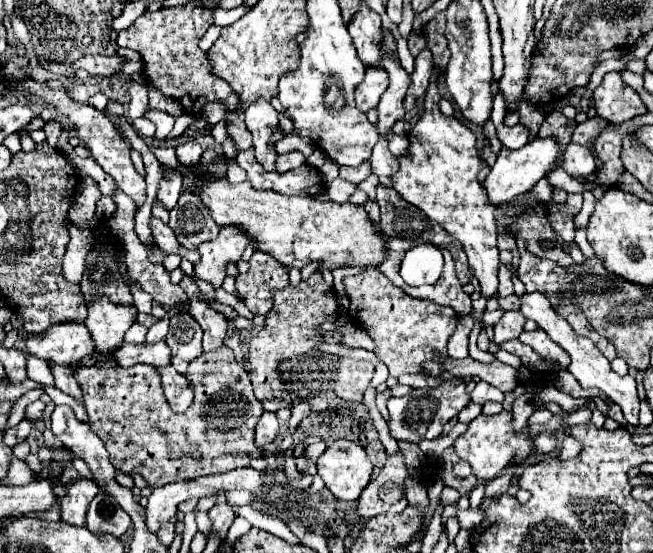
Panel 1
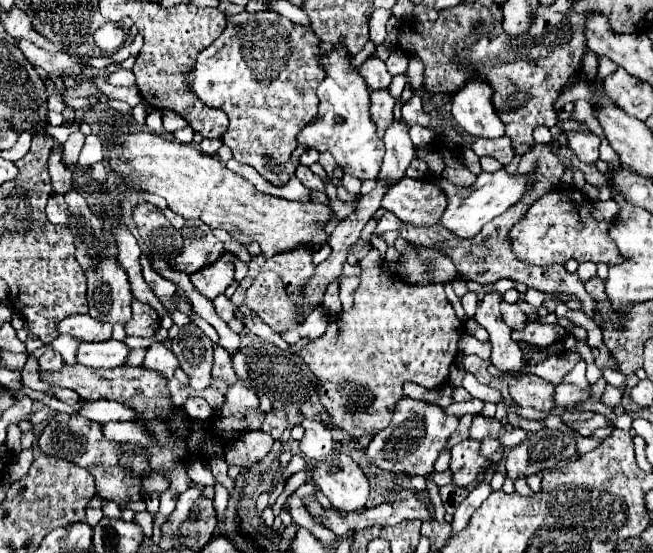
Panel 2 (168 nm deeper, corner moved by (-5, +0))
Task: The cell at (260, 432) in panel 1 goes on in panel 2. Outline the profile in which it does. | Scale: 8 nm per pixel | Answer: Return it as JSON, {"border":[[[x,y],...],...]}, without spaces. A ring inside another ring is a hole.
{"border":[[[260,430],[246,432],[240,440],[232,442],[226,452],[228,466],[238,466],[242,470],[250,470],[256,462],[260,462],[272,450],[272,436]]]}

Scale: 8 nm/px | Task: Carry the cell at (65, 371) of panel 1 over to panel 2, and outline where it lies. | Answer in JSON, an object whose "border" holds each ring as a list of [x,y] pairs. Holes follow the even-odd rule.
{"border":[[[48,348],[42,356],[40,356],[40,366],[44,368],[44,370],[58,370],[58,366],[64,366],[64,360],[62,360],[62,356],[56,352],[56,350],[52,350],[52,348]]]}

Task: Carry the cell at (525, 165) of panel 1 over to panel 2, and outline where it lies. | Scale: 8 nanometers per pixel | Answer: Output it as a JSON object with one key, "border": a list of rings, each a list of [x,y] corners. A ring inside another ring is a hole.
{"border":[[[504,168],[494,174],[486,174],[486,172],[478,174],[476,184],[472,184],[470,188],[454,186],[446,178],[442,178],[440,174],[434,174],[434,172],[428,172],[428,176],[432,176],[432,180],[438,186],[442,186],[442,190],[446,192],[446,198],[448,198],[448,208],[440,218],[440,226],[458,238],[474,238],[484,228],[484,224],[488,224],[492,218],[500,216],[504,210],[514,206],[522,198],[522,194],[526,190],[530,190],[530,176],[518,176],[518,174],[510,176],[510,174],[506,174]]]}

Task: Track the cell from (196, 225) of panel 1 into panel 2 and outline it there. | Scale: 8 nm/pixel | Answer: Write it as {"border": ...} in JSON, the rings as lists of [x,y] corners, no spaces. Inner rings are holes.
{"border":[[[186,220],[180,234],[184,238],[184,248],[180,256],[174,258],[176,262],[174,268],[178,272],[194,274],[204,266],[214,264],[224,254],[222,242],[212,234],[212,228],[206,226],[204,222]]]}

